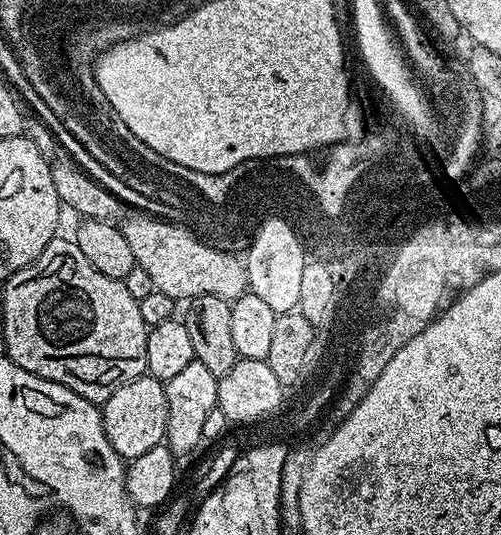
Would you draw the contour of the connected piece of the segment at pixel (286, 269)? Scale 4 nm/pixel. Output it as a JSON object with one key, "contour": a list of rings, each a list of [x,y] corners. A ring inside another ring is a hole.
{"contour":[[[270,218],[252,237],[250,252],[244,255],[249,290],[276,313],[295,310],[300,301],[300,276],[308,270],[308,256],[298,232],[289,222]]]}

